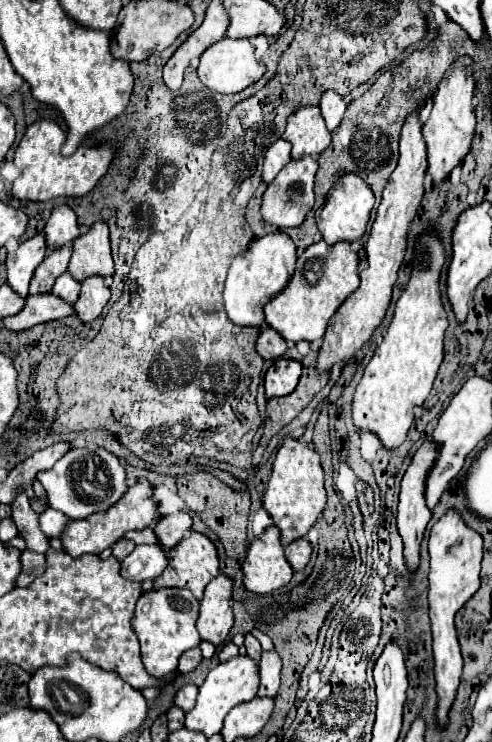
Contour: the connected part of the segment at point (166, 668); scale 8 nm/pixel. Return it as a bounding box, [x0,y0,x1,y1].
[133,588,201,678]

